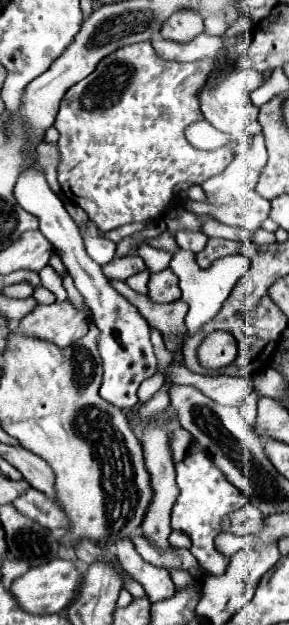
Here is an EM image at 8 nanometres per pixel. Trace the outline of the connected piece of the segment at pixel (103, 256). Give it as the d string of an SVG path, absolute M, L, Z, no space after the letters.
M88 221L88 227L82 231L84 235L84 245L86 245L86 253L92 257L92 261L96 261L100 267L110 263L114 259L114 251L116 251L116 243L108 241L102 237L102 231L96 229L96 225L92 221Z

